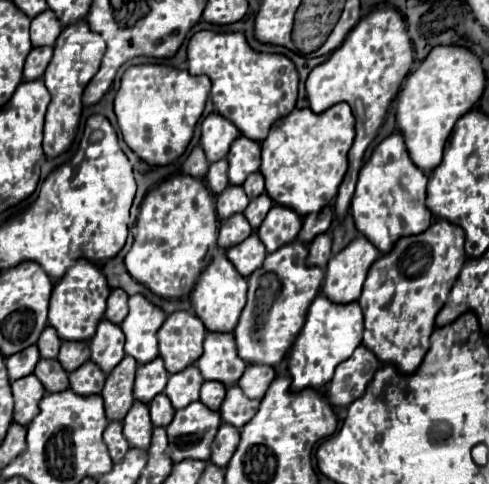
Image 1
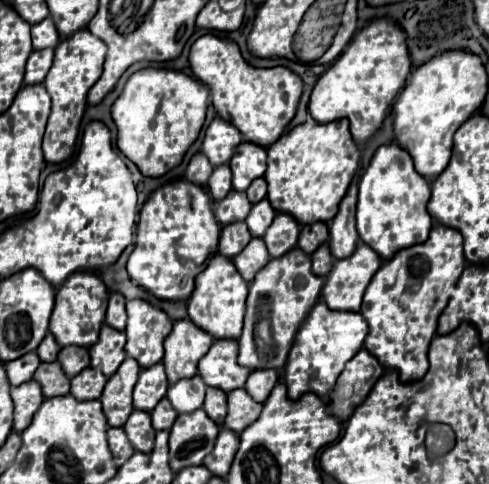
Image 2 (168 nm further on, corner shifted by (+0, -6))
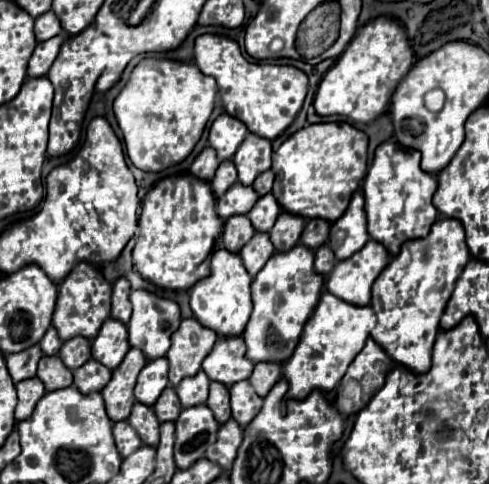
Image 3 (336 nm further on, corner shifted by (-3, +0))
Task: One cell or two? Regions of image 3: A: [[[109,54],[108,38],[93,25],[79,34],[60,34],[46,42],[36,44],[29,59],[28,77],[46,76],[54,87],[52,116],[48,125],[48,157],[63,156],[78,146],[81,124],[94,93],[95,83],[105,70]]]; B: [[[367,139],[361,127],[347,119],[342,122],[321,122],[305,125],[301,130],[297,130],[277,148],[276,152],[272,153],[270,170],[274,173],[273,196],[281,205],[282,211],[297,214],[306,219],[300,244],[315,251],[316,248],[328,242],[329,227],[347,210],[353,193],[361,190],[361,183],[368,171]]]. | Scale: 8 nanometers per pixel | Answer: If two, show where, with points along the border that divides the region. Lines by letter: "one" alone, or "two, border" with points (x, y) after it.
A: two, border (65, 36), (56, 56), (46, 75)
B: two, border (306, 219), (320, 217), (331, 223)

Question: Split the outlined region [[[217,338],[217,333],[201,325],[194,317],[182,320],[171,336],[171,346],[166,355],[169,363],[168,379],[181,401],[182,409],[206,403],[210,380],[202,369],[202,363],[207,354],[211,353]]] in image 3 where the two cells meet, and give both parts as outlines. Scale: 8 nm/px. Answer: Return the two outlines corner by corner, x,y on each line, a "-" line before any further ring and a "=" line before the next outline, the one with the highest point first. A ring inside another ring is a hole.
194,317
180,322
171,336
171,346
166,355
168,379
172,387
202,370
203,359
211,353
217,338
217,333
201,325
=
202,369
195,376
183,378
174,390
181,401
182,409
185,409
206,403
209,388
210,380

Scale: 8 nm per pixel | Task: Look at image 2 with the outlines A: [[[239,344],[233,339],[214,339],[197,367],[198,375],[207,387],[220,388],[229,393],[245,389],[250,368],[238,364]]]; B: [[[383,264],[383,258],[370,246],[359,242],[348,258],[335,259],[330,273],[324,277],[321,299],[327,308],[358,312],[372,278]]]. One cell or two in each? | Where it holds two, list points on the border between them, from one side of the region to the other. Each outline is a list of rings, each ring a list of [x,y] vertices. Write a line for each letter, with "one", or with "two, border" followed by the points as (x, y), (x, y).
A: one
B: one

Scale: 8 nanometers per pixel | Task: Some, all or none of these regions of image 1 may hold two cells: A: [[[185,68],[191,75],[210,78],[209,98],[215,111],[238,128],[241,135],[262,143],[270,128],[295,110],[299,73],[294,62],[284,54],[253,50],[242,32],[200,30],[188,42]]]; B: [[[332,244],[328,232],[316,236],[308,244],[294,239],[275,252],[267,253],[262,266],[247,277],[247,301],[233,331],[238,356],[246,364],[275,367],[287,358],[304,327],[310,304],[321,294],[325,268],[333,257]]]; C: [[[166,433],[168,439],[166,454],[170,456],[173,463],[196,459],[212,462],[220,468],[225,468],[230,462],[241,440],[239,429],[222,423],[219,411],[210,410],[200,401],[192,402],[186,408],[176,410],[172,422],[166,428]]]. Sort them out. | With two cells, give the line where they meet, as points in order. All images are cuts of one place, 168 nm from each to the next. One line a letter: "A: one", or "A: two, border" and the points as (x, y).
A: one
B: two, border (307, 244), (307, 262), (311, 265), (317, 265), (324, 271)
C: two, border (221, 422), (211, 442), (209, 460)

